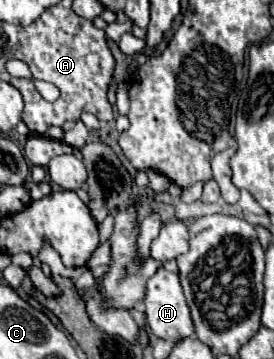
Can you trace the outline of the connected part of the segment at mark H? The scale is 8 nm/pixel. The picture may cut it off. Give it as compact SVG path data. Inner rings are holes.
M160 268L148 280L148 292L146 292L144 304L146 304L146 326L158 338L170 340L170 342L178 342L182 338L192 338L194 336L194 322L192 322L190 308L188 308L188 302L184 298L178 274L168 272L166 268Z

